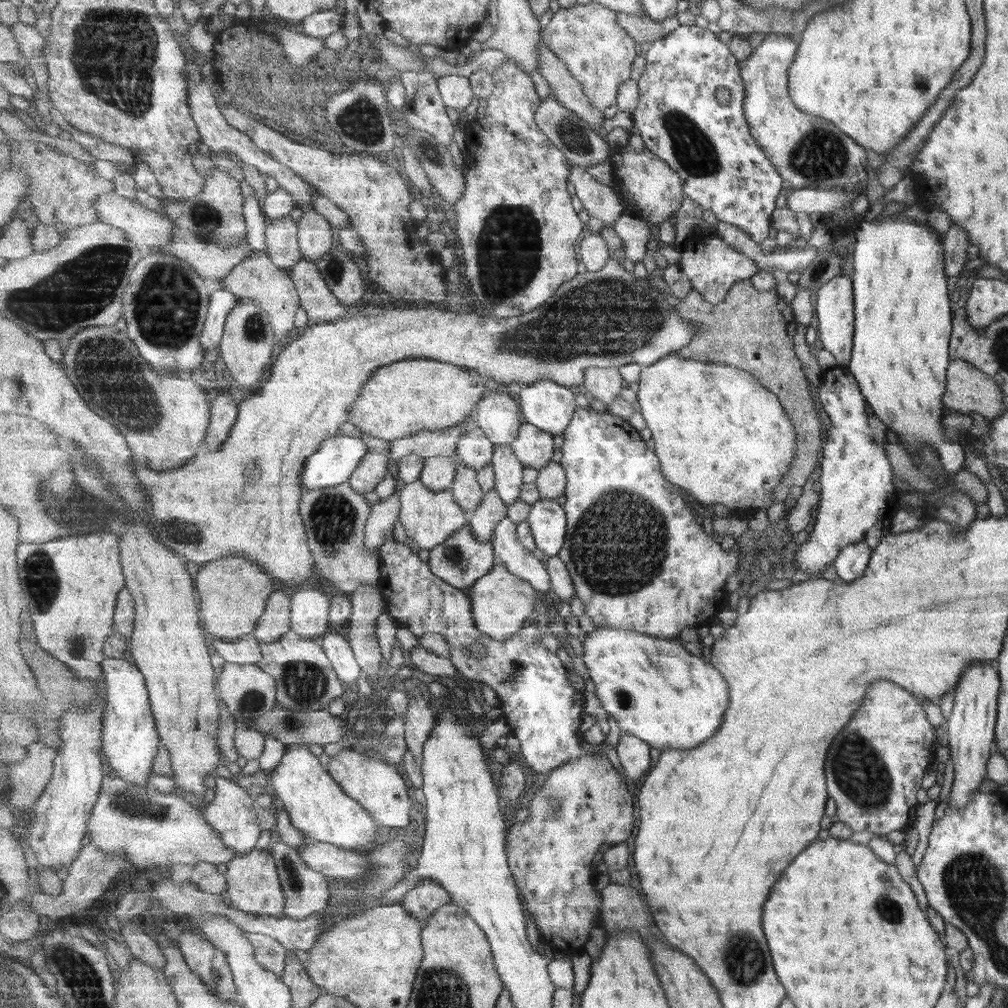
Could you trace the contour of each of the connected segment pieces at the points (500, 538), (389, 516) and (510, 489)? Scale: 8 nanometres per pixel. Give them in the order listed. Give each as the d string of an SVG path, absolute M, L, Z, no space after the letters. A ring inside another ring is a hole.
M508 517L501 520L492 537L497 561L503 563L509 572L527 580L537 591L551 591L551 575L545 560L535 558L533 553L523 546L518 535L518 524Z
M395 493L372 506L366 527L366 545L369 550L379 552L380 546L392 535L395 522L399 521L401 505L400 494Z
M507 444L494 446L491 466L495 470L497 493L505 504L515 504L521 498L525 466L514 454L513 448Z

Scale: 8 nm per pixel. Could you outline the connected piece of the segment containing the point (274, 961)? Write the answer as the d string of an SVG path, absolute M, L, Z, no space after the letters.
M243 930L243 934L245 934L245 936L249 938L249 942L253 944L255 960L257 960L263 968L281 977L285 971L288 949L271 936L247 933L245 930Z

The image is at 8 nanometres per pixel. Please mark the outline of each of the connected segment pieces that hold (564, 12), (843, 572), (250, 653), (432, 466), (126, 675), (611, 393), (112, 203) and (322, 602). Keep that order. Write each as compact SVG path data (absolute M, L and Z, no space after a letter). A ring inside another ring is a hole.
M596 1L587 5L577 4L573 8L561 7L542 28L542 40L583 85L593 107L604 111L618 104L619 85L632 78L639 44L621 26L616 11Z
M856 542L841 548L832 565L840 581L851 582L861 577L869 557L870 548L862 542Z
M254 633L245 635L237 642L229 642L214 637L215 652L219 653L227 663L258 665L263 658L260 642Z
M437 456L426 460L420 482L434 492L451 489L455 483L458 464L453 457Z
M106 658L102 663L108 706L104 714L103 735L105 756L109 766L131 784L147 785L154 760L161 747L160 734L152 713L148 684L132 659Z
M585 368L583 386L591 399L598 399L606 406L621 396L627 383L618 368Z
M115 191L97 197L94 200L94 207L97 209L99 221L124 230L131 240L145 250L152 250L155 247L170 243L173 229L179 227L166 213L150 210L137 200L123 197L123 195L116 194Z
M298 590L291 596L292 630L302 637L323 636L329 629L329 598L319 590Z

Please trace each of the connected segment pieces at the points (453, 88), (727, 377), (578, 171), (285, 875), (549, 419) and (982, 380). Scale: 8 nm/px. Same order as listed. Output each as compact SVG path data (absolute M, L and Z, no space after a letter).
M444 75L438 78L438 87L444 104L459 114L476 99L470 77Z
M672 353L659 360L649 367L642 367L641 380L638 382L638 399L642 415L646 418L648 429L651 431L655 442L656 454L661 462L665 479L687 492L691 492L699 502L707 505L721 504L727 507L730 512L736 516L749 519L759 510L769 508L769 494L771 488L779 484L779 478L789 472L791 460L795 458L797 450L796 436L793 432L793 425L789 422L788 416L781 408L780 401L777 397L763 388L756 378L753 378L746 369L737 368L733 364L709 364L707 361L691 360L690 358L681 358L678 354Z
M573 165L570 182L589 216L598 218L604 225L614 228L626 210L620 196L614 191L614 186L601 184L580 165Z
M275 829L273 830L274 836L270 849L276 860L277 872L280 874L280 881L284 888L286 900L286 916L295 920L303 920L309 918L312 914L321 912L330 906L330 888L328 877L321 872L313 870L301 857L297 849L289 846L285 841L276 836Z
M538 380L520 389L520 411L524 422L554 435L563 435L579 408L576 390L554 380Z
M960 358L948 362L941 400L945 409L963 414L976 412L991 421L1003 410L1003 393L997 384Z

